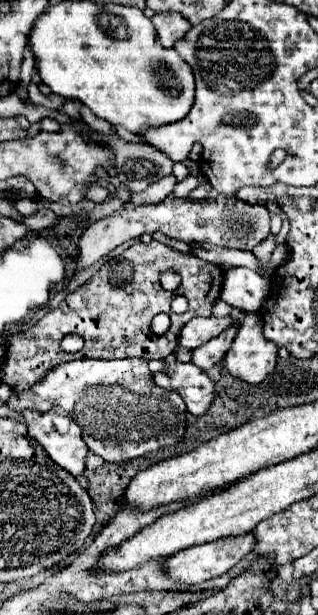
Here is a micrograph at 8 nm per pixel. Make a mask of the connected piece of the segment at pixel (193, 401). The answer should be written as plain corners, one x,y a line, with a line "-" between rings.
174,362
168,372
154,372
152,380
156,386
180,394
194,416
202,416
214,398
214,382
192,362

